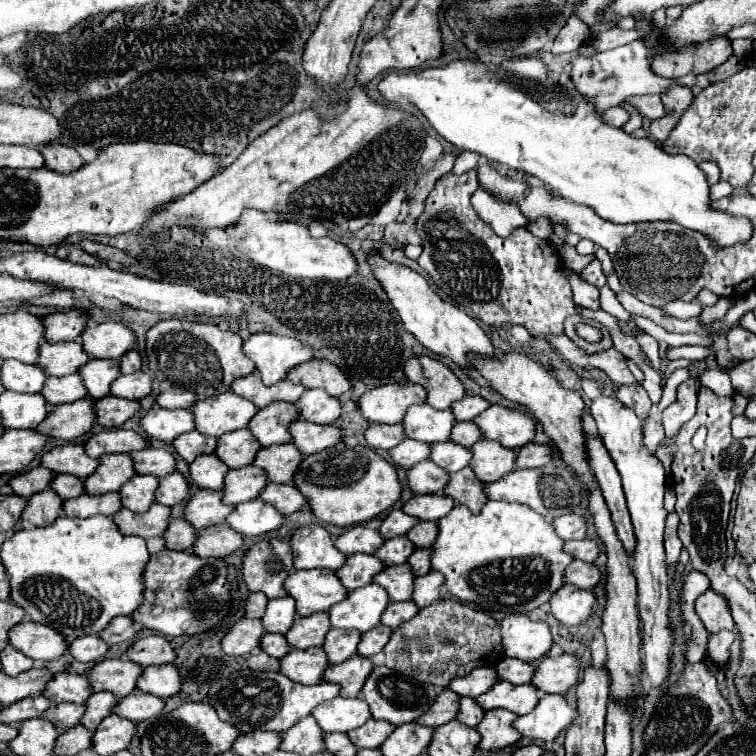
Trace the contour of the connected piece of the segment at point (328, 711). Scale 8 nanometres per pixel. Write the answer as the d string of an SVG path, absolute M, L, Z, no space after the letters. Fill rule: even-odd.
M333 698L313 710L313 718L323 732L349 732L371 718L369 706L359 698Z

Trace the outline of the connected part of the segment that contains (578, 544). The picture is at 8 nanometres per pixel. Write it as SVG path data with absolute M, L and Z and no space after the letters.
M569 540L565 542L565 552L583 562L593 562L599 556L599 544L595 540Z

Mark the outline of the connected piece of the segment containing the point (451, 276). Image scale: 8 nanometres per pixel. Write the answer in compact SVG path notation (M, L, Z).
M475 170L467 174L445 174L437 180L433 192L425 200L423 214L415 222L415 232L421 236L423 254L419 266L431 276L435 286L443 290L459 308L471 312L473 318L481 320L491 328L505 324L519 324L529 330L531 336L539 334L563 334L563 320L575 314L573 294L569 278L564 273L557 250L549 240L533 236L527 228L517 228L507 238L499 238L487 224L483 224L475 210L471 210L471 194L475 192Z

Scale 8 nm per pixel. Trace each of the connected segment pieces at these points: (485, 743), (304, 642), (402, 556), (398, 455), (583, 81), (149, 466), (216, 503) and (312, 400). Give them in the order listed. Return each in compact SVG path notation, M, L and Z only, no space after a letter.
M503 708L487 710L485 718L475 726L477 732L481 734L479 750L495 752L515 744L521 738L521 734L517 734L517 730L511 726L515 718L517 714L511 714L509 710L503 710Z
M317 612L317 614L311 614L307 618L297 616L293 626L287 630L285 638L287 638L291 648L305 650L305 648L321 646L329 628L331 628L331 624L329 624L327 612Z
M397 536L385 540L385 544L373 556L377 556L385 566L393 566L393 564L403 564L413 550L415 546L405 536Z
M403 440L401 444L397 444L397 448L389 450L389 456L395 466L409 468L409 466L429 458L429 444L417 442L417 440Z
M635 40L631 44L607 50L607 52L599 52L593 58L571 58L571 82L573 86L581 92L581 96L587 102L593 102L597 106L599 113L605 112L611 106L621 104L625 98L635 96L635 94L665 94L665 90L669 90L669 86L673 84L683 84L693 88L697 84L697 76L683 76L677 80L665 80L657 74L651 72L649 68L649 60L647 60L649 52L645 48L645 44L641 40Z
M145 448L137 452L129 452L133 458L133 466L137 474L151 474L151 476L165 476L175 470L175 458L169 450L163 448Z
M197 490L185 504L185 520L201 530L211 524L221 524L229 516L233 506L225 506L221 502L221 492L215 490Z
M307 390L299 398L297 406L301 410L299 420L313 422L313 424L331 424L341 414L339 400L329 396L325 390Z

